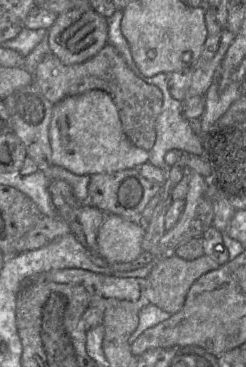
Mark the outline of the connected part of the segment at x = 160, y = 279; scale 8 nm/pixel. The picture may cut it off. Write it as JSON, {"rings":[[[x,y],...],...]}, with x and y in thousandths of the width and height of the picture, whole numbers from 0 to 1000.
{"rings":[[[691,692],[626,719],[598,755],[602,815],[614,828],[703,858],[740,842],[780,774],[833,744],[894,725],[837,695],[752,708]]]}

